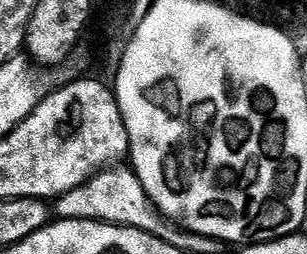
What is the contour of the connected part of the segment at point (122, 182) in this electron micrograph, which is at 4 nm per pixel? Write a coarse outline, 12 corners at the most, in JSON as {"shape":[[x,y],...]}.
{"shape":[[133,169],[67,193],[69,219],[146,233],[165,219]]}

